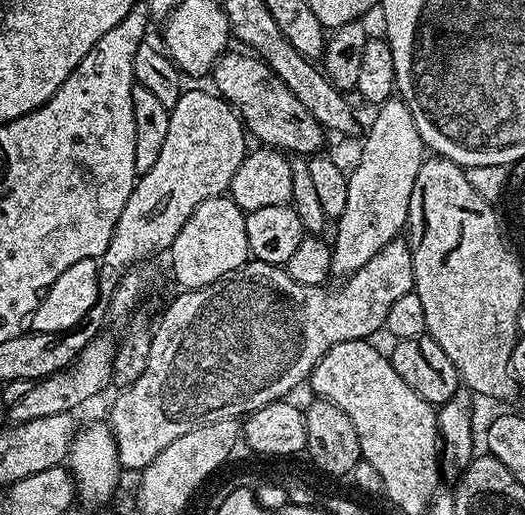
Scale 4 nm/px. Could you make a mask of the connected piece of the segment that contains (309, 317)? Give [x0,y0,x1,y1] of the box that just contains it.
[107,238,413,473]

